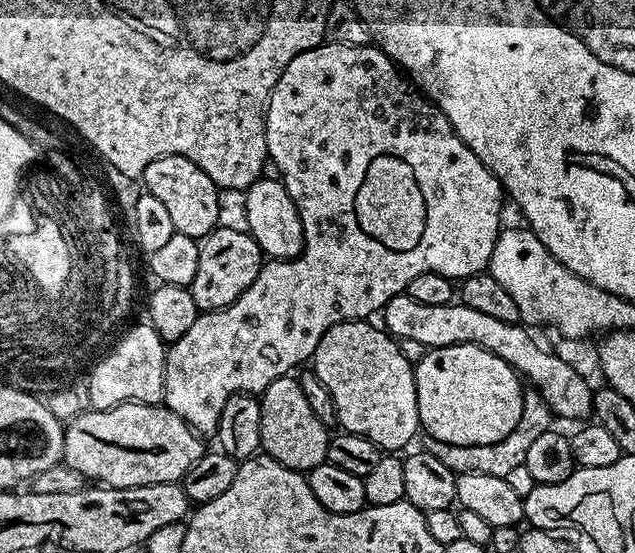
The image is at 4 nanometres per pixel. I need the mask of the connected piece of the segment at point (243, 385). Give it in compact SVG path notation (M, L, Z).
M324 42L315 48L305 50L285 66L277 86L271 91L267 100L265 113L267 122L267 154L270 163L275 163L278 175L283 181L289 198L297 206L301 214L303 227L303 252L295 260L268 259L257 278L229 307L216 312L200 312L197 322L181 334L167 348L165 362L165 386L163 387L163 404L173 410L193 431L206 434L218 433L221 422L221 410L225 410L225 402L237 392L262 394L277 378L288 375L312 359L321 342L321 338L334 324L347 324L350 320L367 320L371 315L382 313L385 305L394 296L406 293L409 282L417 278L417 274L436 272L452 278L466 278L484 271L491 263L493 246L497 242L503 220L503 200L505 193L498 178L487 169L485 162L461 142L461 138L453 130L449 118L423 95L414 83L401 71L398 64L391 60L382 47L366 44L365 46L341 46L334 42Z

